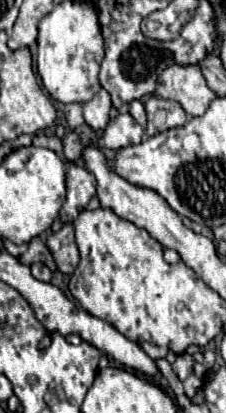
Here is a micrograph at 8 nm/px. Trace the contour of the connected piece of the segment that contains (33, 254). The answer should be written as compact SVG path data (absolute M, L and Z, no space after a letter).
M39 237L31 239L29 249L27 249L27 251L25 251L25 253L19 257L19 261L21 261L23 265L31 265L31 263L35 263L35 261L41 261L41 263L45 263L47 267L51 267L51 271L53 271L53 273L57 271L51 251L47 251L47 245L45 245L45 243L43 243Z

